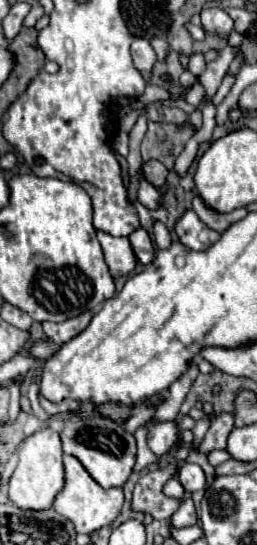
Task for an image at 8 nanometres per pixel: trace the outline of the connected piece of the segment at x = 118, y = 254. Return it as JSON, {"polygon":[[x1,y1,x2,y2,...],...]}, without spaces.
{"polygon":[[99,231,97,239,103,247,105,263,107,263,109,271,115,279,123,277,123,275,127,275,135,269,137,259,135,259,135,253,133,253,127,237,113,237,113,235,107,235,107,233]]}

